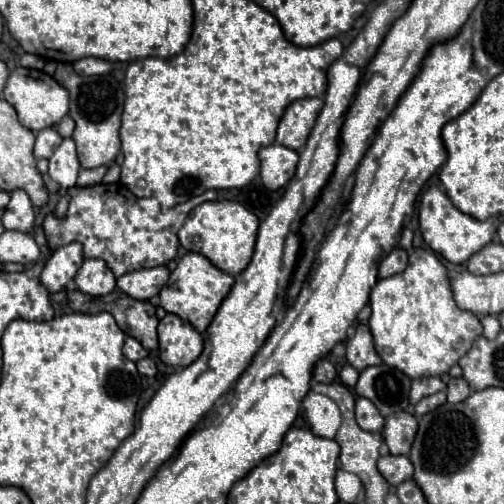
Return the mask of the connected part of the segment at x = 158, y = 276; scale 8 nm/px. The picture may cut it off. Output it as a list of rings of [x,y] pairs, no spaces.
[[[165,266],[143,268],[117,278],[117,288],[135,300],[149,300],[159,294],[163,284],[167,284],[169,270]]]

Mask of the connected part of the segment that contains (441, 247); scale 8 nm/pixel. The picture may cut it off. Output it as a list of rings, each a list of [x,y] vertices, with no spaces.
[[[435,186],[429,188],[423,196],[421,196],[421,206],[419,206],[419,228],[421,234],[427,242],[427,246],[443,256],[445,260],[453,262],[453,264],[463,264],[467,262],[475,252],[479,252],[485,244],[489,244],[495,238],[499,220],[497,218],[487,218],[487,220],[477,220],[461,210],[457,210],[453,206],[453,202],[449,200],[449,196],[443,190],[437,190]]]

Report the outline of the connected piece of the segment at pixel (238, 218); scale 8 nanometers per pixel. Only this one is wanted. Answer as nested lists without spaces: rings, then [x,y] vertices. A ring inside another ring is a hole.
[[[215,200],[215,202],[203,202],[197,208],[193,208],[193,212],[187,216],[185,224],[179,230],[179,242],[185,250],[209,258],[219,270],[237,276],[247,268],[253,256],[257,230],[259,230],[259,218],[253,212],[243,208],[239,202]]]

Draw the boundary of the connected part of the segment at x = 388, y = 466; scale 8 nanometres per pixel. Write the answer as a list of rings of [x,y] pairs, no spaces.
[[[381,456],[377,468],[391,486],[399,486],[401,482],[413,478],[413,464],[407,456]]]

